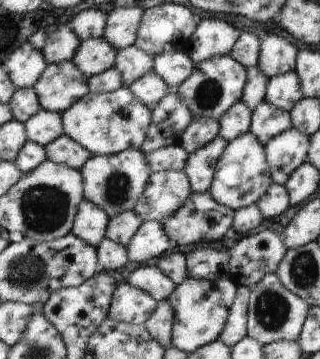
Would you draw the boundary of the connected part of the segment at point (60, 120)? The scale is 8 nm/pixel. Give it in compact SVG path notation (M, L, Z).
M43 109L26 123L31 141L47 147L65 135L64 113Z

